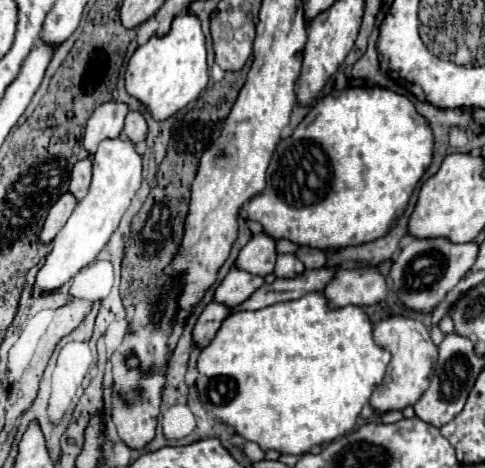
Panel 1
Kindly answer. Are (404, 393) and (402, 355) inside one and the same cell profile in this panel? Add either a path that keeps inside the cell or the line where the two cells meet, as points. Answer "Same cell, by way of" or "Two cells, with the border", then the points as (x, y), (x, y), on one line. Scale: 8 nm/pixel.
Same cell, by way of (409, 374)

